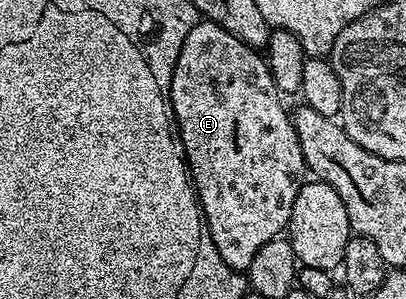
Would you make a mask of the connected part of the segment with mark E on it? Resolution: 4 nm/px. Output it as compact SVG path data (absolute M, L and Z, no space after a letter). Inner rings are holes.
M201 20L186 36L170 75L170 114L178 131L179 149L190 171L190 181L202 207L206 233L224 263L241 272L247 271L262 244L281 237L290 220L292 202L302 185L300 173L306 170L289 111L284 111L283 104L270 89L272 72L267 61L256 54L259 53L253 47L226 32L217 22Z

